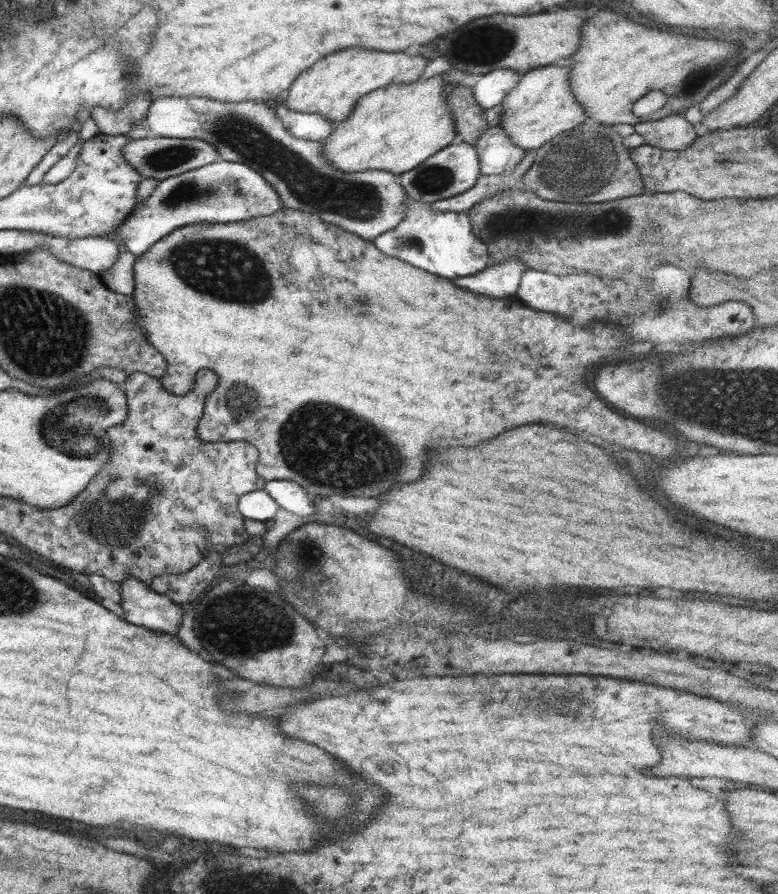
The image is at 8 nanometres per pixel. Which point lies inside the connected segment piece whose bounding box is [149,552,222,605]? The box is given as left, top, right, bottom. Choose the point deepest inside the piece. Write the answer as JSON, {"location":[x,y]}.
{"location":[184,587]}

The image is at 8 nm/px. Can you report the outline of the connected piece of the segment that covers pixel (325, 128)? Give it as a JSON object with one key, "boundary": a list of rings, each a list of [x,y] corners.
{"boundary":[[[279,104],[281,106],[276,106],[274,113],[294,137],[321,141],[332,133],[336,125],[317,113],[296,113],[288,109],[285,104]]]}

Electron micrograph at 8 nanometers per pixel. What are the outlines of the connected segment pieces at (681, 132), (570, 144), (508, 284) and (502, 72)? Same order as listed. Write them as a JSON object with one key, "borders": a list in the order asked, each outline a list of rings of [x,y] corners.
{"borders":[[[[670,114],[661,120],[651,120],[633,125],[634,132],[651,145],[665,150],[687,148],[696,139],[695,129],[680,114]]],[[[591,120],[560,132],[536,148],[533,162],[522,176],[522,182],[540,199],[568,203],[600,203],[645,193],[639,171],[629,158],[622,138],[611,131],[610,126],[606,128]]],[[[509,259],[509,261],[497,263],[471,276],[453,279],[449,282],[471,294],[502,300],[516,295],[524,270],[525,267],[521,261]]],[[[495,69],[480,75],[480,79],[471,88],[473,98],[485,111],[497,106],[524,73],[509,69]]]]}

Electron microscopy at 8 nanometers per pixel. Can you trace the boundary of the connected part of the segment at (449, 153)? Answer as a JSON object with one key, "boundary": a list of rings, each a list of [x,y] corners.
{"boundary":[[[451,143],[417,164],[415,168],[398,175],[398,183],[403,187],[407,198],[430,204],[469,190],[480,175],[475,147],[465,143]]]}

